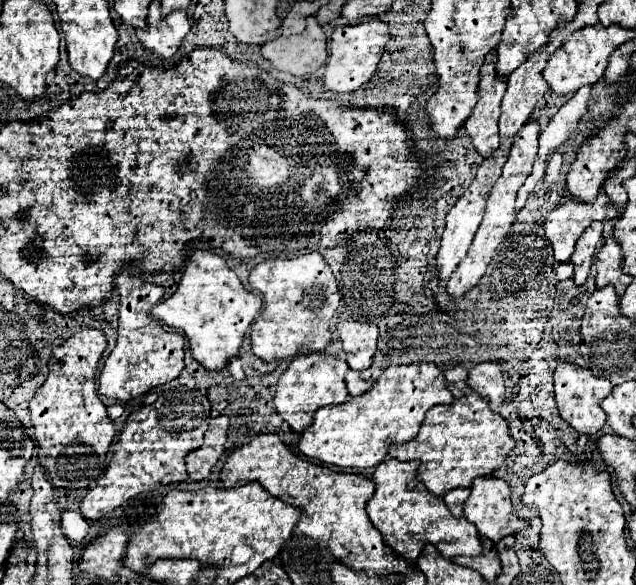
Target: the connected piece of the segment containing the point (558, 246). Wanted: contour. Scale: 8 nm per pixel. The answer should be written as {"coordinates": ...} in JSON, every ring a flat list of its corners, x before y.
{"coordinates":[[603,189,599,191,599,197,593,205,569,199,567,203,553,209,545,219,545,233,551,241,555,261,567,263,571,259,579,235,589,227,591,221,608,221,615,215,619,217]]}

